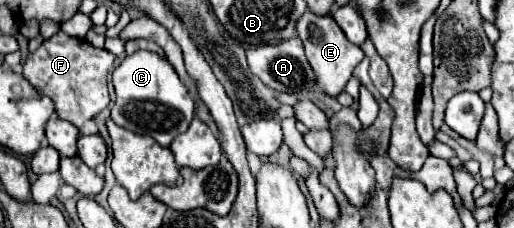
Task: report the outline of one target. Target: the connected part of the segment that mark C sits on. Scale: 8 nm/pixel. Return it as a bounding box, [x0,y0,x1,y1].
[112,50,194,146]

